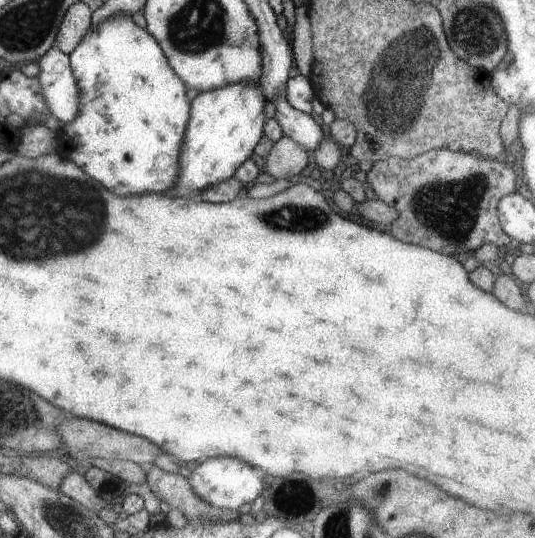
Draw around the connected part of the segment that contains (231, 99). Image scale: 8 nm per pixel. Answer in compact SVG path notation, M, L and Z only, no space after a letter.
M259 81L252 84L238 82L200 92L191 101L190 117L179 153L180 173L175 183L176 195L181 197L190 191L201 192L236 173L262 139L266 121L263 109L267 102Z

